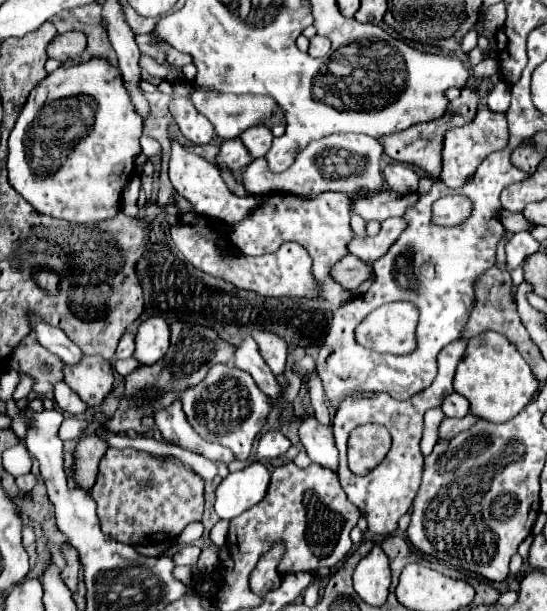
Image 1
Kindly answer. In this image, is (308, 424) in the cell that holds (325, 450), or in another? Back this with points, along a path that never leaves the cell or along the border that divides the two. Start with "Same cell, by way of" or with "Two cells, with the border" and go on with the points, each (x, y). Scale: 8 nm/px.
Same cell, by way of (312, 444)

